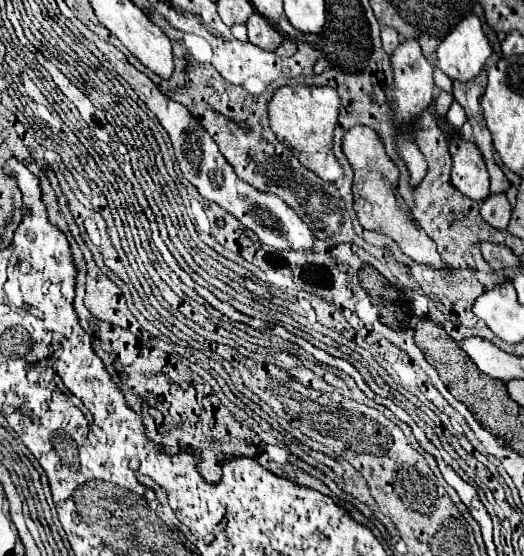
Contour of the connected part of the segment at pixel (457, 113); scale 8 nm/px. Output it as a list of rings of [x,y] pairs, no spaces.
[[[453,100],[451,108],[449,108],[449,112],[447,112],[447,124],[453,126],[453,128],[461,128],[465,122],[467,122],[467,116],[465,116],[463,106],[461,106],[457,100]]]

